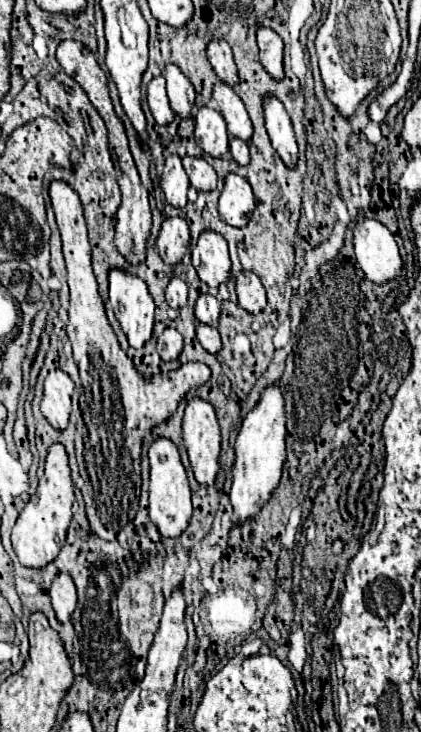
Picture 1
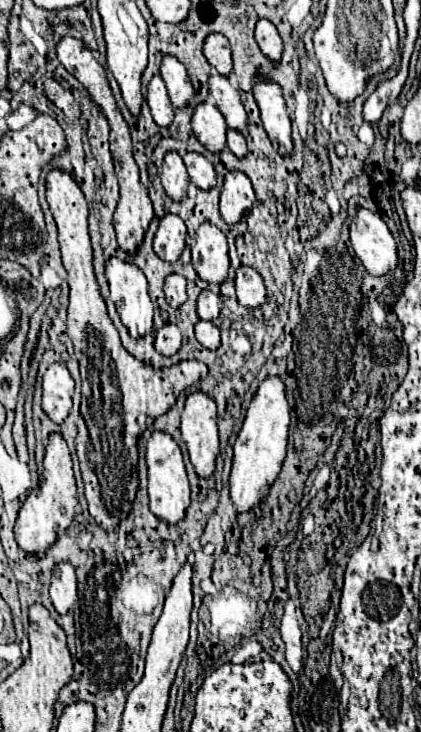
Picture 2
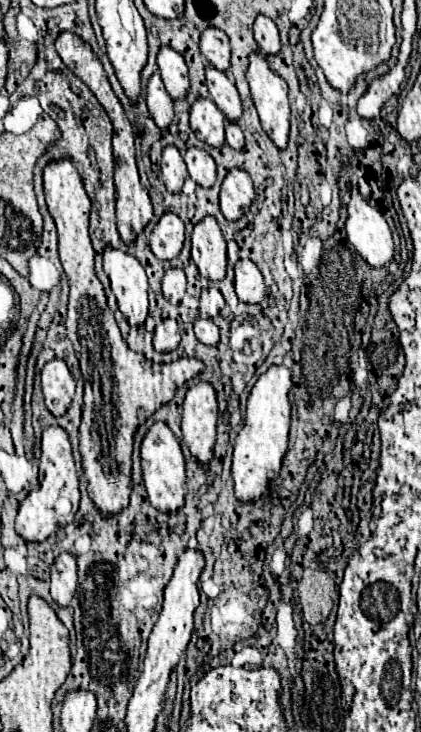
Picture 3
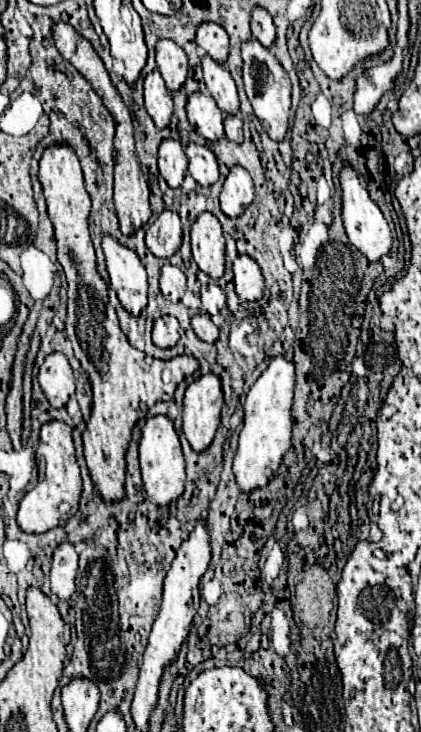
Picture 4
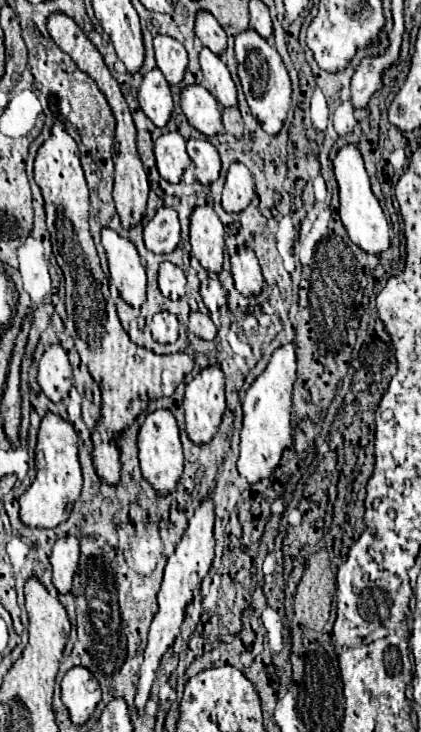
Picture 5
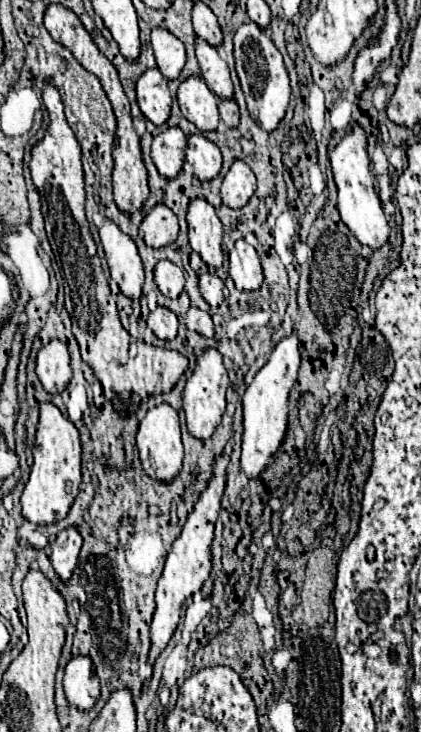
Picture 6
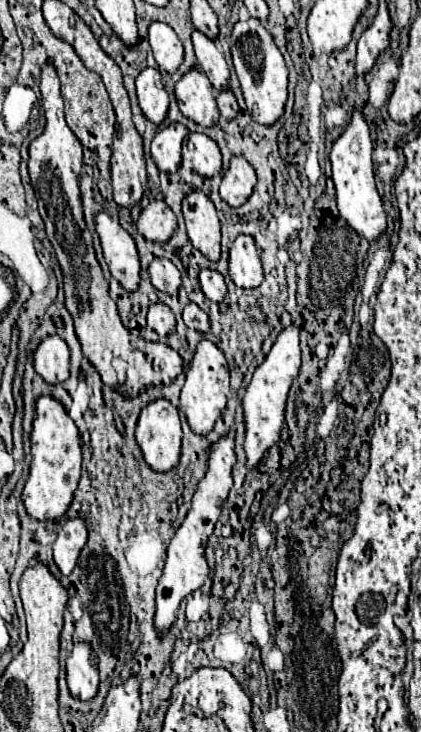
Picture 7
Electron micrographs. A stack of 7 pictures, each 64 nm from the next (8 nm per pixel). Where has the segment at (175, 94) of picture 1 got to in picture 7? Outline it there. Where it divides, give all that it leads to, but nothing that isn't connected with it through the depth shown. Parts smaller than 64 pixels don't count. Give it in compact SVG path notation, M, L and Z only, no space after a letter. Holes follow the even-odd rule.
M152 22L148 28L148 40L160 70L166 70L166 72L178 70L184 58L184 48L176 32L164 22Z

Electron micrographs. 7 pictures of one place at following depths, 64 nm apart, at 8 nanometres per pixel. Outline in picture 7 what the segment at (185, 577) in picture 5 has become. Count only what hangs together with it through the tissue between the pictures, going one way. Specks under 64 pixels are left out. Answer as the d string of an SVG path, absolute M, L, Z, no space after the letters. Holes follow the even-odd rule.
M224 434L216 444L208 446L208 462L206 462L206 476L200 480L194 496L192 496L192 506L172 536L172 542L168 546L168 558L164 566L164 574L158 582L156 588L156 628L160 632L168 630L172 622L176 620L178 606L182 598L194 590L198 590L204 580L208 578L208 562L204 556L204 546L208 536L214 530L214 524L220 516L222 502L228 498L228 492L232 488L232 470L236 466L236 448L234 448L234 438L230 434Z

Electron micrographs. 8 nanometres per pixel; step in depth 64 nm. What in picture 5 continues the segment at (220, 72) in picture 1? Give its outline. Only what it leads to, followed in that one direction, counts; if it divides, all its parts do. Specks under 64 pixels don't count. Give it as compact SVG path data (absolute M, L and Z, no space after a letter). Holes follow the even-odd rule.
M210 12L196 14L194 30L196 30L196 36L202 40L202 44L208 46L214 54L220 54L226 48L226 34Z

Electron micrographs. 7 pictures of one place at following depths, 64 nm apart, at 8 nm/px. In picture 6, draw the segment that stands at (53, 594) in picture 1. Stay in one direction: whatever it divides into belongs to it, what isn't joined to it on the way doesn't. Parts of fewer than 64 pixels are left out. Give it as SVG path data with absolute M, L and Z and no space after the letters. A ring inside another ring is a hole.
M68 526L66 530L62 530L52 546L50 562L56 570L56 574L64 582L72 576L72 570L76 568L80 548L82 548L82 534L80 534L78 526Z

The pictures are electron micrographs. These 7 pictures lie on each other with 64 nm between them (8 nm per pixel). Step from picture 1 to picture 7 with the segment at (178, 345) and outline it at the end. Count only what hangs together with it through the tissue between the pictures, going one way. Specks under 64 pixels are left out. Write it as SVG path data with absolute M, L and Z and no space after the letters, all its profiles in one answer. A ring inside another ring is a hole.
M156 302L148 308L148 326L160 336L168 336L176 326L176 318L164 302Z

